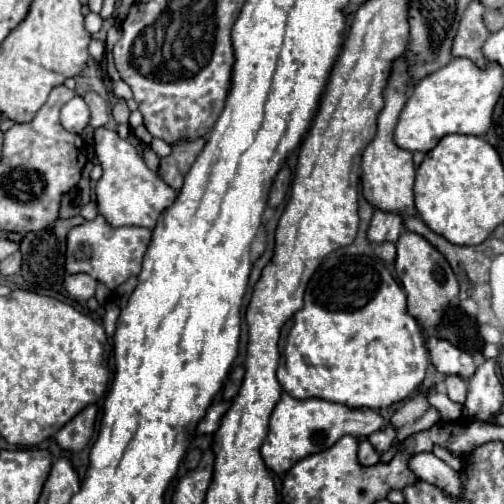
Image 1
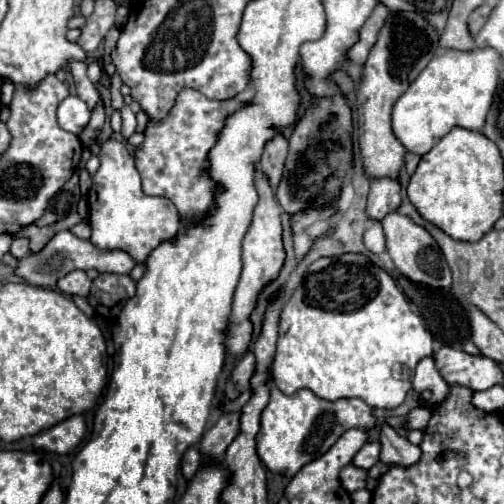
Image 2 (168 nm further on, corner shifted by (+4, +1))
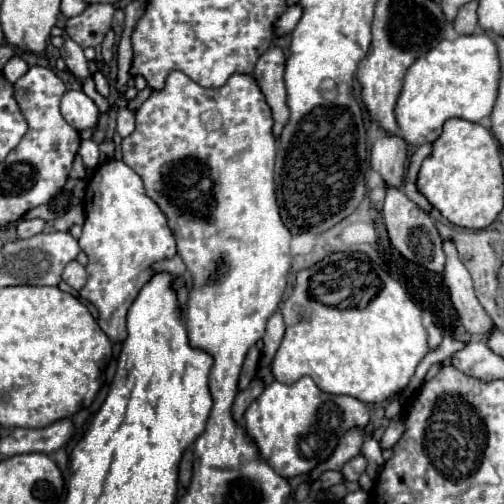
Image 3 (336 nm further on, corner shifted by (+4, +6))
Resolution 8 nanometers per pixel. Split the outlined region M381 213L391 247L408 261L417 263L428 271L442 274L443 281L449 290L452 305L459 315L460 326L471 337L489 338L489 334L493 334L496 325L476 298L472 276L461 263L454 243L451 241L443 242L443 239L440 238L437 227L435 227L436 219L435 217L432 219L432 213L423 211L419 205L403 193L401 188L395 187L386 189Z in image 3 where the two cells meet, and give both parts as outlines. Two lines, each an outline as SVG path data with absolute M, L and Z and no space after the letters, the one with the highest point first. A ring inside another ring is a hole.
M387 188L385 200L381 212L383 216L383 224L386 226L389 243L391 247L402 257L412 263L417 263L428 271L440 273L443 275L445 271L445 253L443 249L443 239L440 238L437 227L435 227L436 219L432 219L432 213L426 213L411 201L401 188Z
M443 242L446 257L443 281L459 315L459 324L471 337L489 338L496 329L493 319L476 298L472 276L461 263L454 243Z

